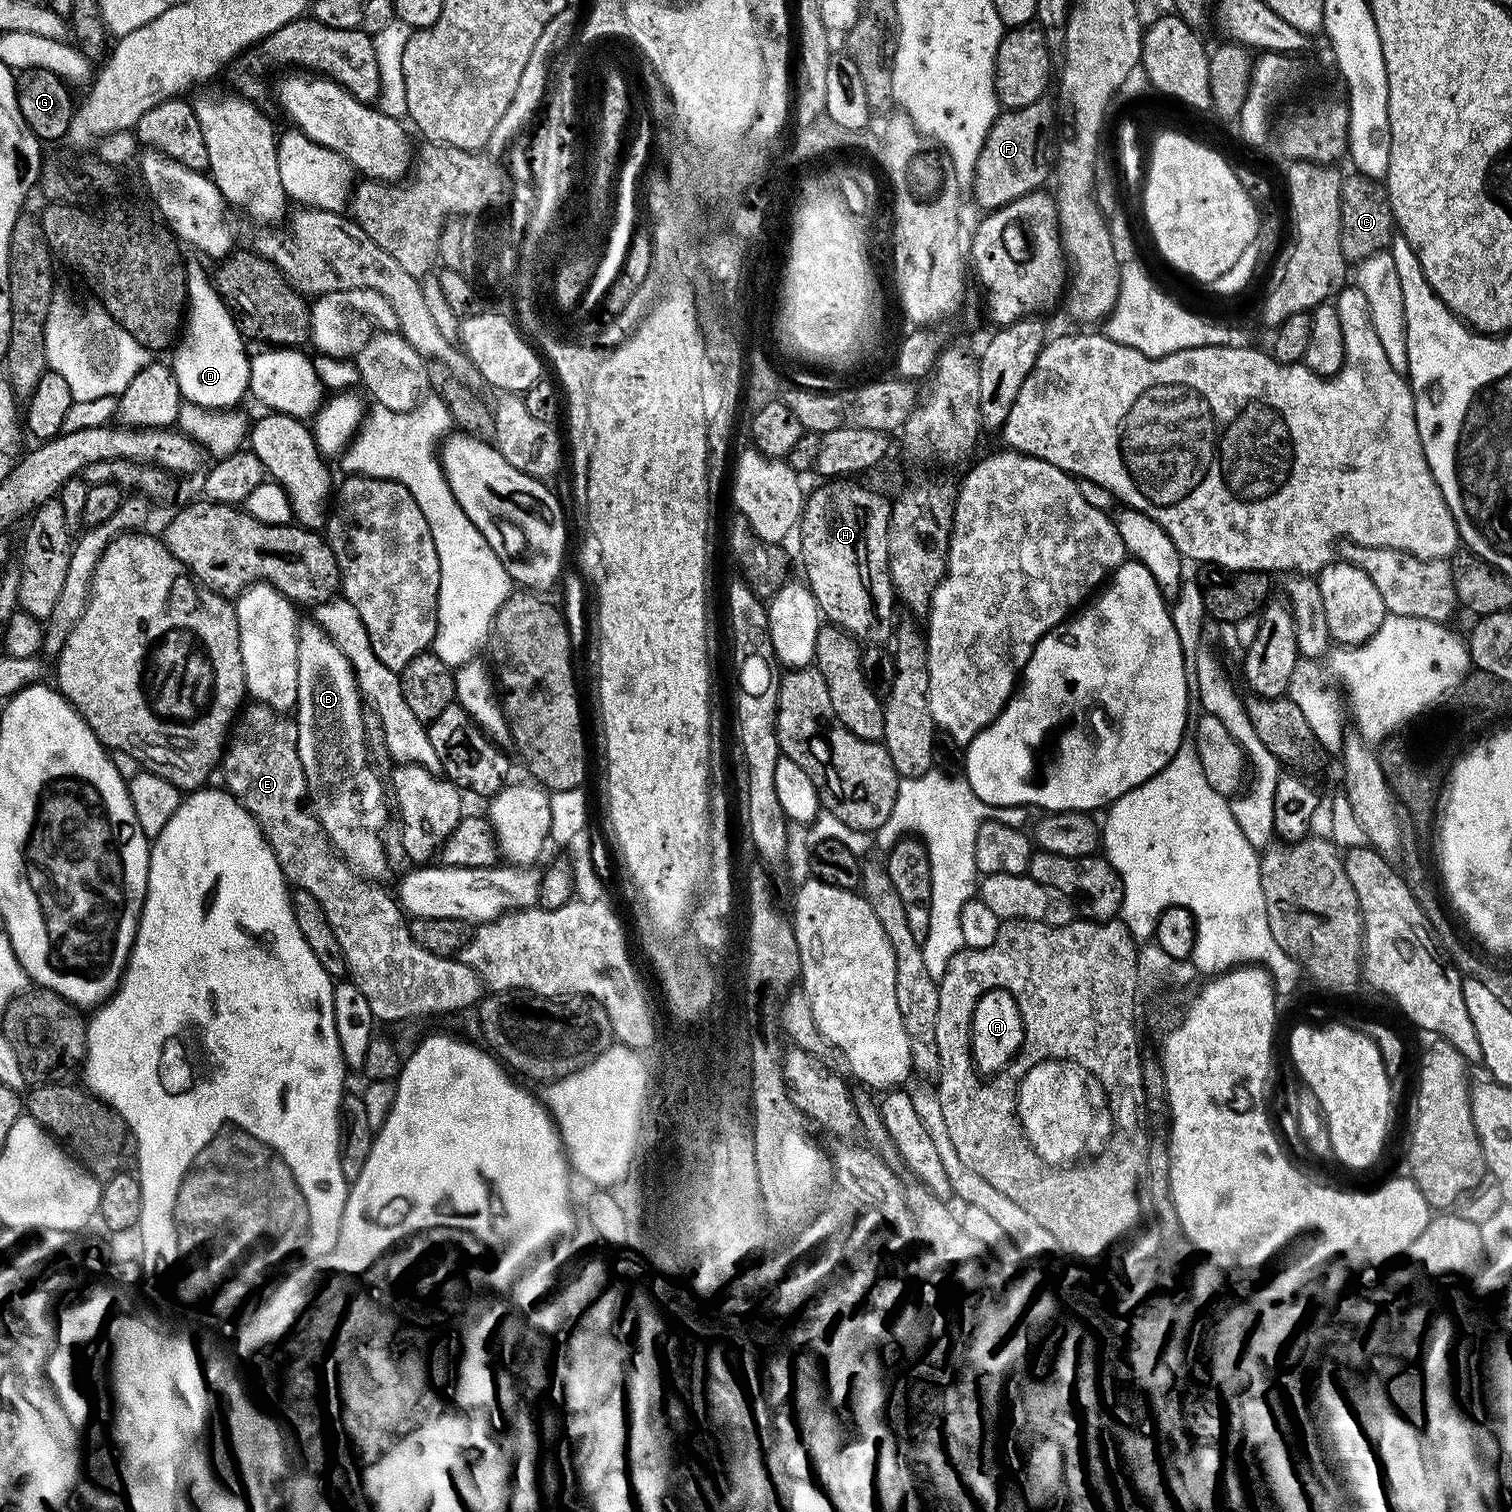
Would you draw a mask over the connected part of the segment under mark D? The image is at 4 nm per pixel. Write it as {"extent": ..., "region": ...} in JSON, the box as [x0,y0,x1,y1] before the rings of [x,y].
{"extent":[170,259,250,410],"region":[[[189,259],[186,264],[186,271],[188,273],[188,298],[186,301],[186,315],[182,320],[182,331],[178,337],[178,343],[175,345],[174,353],[176,352],[176,357],[173,360],[170,360],[170,367],[172,373],[176,376],[176,381],[178,382],[178,390],[180,391],[181,397],[189,404],[197,404],[203,408],[210,408],[213,410],[232,410],[237,407],[236,404],[239,402],[243,396],[246,396],[248,392],[248,379],[250,378],[250,366],[248,365],[250,359],[249,349],[244,349],[244,344],[246,345],[245,337],[240,331],[240,325],[238,323],[237,317],[234,315],[231,308],[222,297],[218,294],[216,285],[214,283],[213,277],[210,275],[210,272],[207,272],[202,265],[199,264],[196,260]]]}

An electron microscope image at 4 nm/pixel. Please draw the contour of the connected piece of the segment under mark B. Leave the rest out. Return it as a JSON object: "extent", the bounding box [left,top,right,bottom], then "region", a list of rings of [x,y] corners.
{"extent":[294,618,388,878],"region":[[[308,618],[308,621],[301,623],[296,629],[298,634],[298,698],[296,699],[296,707],[294,709],[294,719],[298,726],[298,758],[302,758],[302,770],[306,774],[306,782],[308,783],[308,799],[310,807],[316,813],[320,824],[326,830],[326,834],[330,838],[330,842],[335,846],[337,852],[365,878],[380,878],[376,876],[384,876],[388,872],[388,856],[384,853],[384,840],[380,837],[380,831],[384,828],[384,823],[388,820],[388,804],[384,801],[384,792],[386,796],[386,784],[380,781],[380,776],[376,772],[368,769],[368,732],[364,729],[364,708],[360,688],[356,685],[356,675],[352,669],[352,663],[346,658],[346,654],[342,654],[342,650],[338,650],[338,646],[322,631],[320,625],[315,619]]]}

